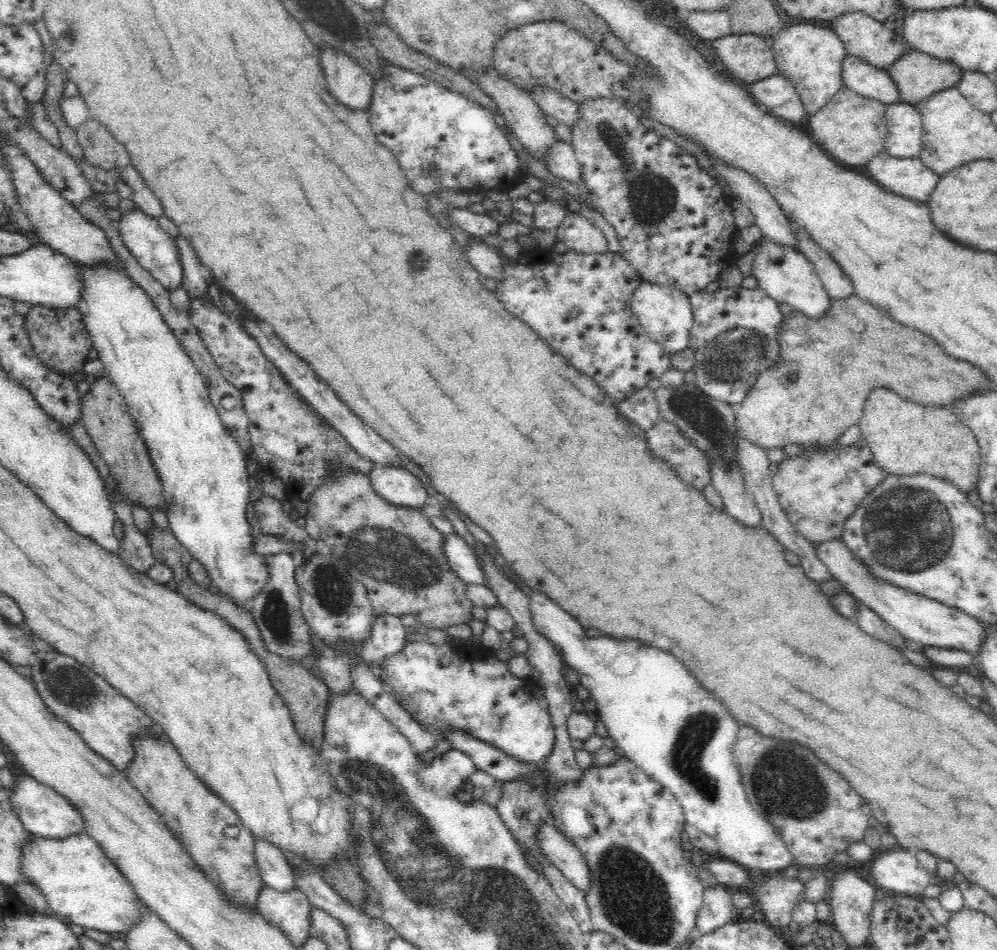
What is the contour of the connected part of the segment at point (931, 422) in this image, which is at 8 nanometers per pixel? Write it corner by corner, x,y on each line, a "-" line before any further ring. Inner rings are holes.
876,388
866,400
860,428
862,428
862,439
870,446
874,462
888,475
931,474
934,478
946,478
966,495
970,490
975,490
981,462
979,446
976,436
960,422
958,417
954,416
952,410
912,404
912,402
898,398
892,390

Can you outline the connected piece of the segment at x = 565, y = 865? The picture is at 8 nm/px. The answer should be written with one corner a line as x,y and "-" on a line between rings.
545,821
542,825
537,833
540,851
586,896
590,886
590,869
584,855
553,826
552,822

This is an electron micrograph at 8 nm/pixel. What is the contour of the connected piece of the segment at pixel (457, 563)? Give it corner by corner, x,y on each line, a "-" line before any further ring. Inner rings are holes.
456,533
444,535
443,553
446,555
448,567
456,576
469,584
483,584
482,568
477,562
472,549
466,541

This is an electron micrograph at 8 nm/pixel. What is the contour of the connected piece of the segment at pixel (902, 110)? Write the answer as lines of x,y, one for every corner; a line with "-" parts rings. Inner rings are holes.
907,102
888,104
884,116
887,126
885,151
894,158
918,157
923,124
915,105

